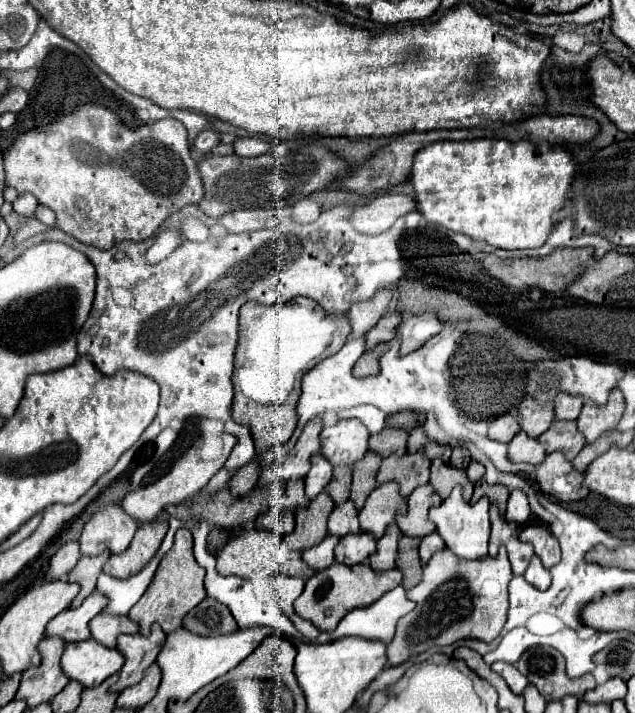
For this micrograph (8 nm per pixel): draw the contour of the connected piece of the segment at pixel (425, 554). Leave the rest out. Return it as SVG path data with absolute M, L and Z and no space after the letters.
M437 532L427 534L425 538L421 538L421 546L419 546L421 560L423 560L423 562L427 562L427 560L433 556L433 552L441 550L441 546L445 546L445 542L443 542L443 538L441 538Z

